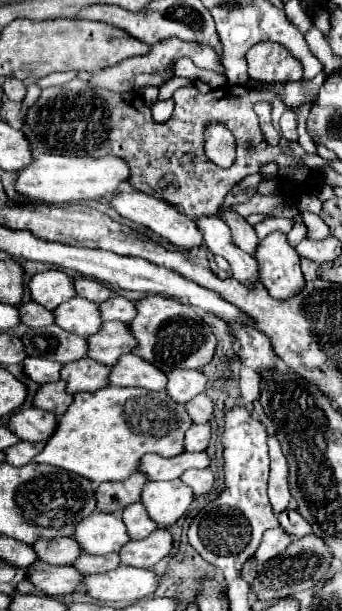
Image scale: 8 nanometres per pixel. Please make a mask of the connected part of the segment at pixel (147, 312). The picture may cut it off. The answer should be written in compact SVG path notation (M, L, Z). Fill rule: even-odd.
M154 294L136 302L136 308L138 316L130 324L132 334L138 340L138 346L132 350L136 356L142 356L144 360L152 362L162 372L172 372L176 368L200 370L212 360L216 336L192 306L182 304L176 298Z

